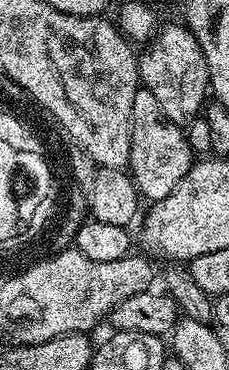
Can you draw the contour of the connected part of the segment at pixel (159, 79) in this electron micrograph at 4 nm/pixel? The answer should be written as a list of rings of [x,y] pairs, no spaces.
[[[176,20],[168,26],[160,25],[146,43],[145,49],[147,51],[144,54],[142,51],[138,55],[142,89],[153,92],[153,97],[158,100],[165,116],[169,116],[173,124],[185,128],[194,118],[200,117],[208,101],[206,98],[209,98],[211,77],[207,71],[205,52],[201,52],[201,44],[186,24]]]

